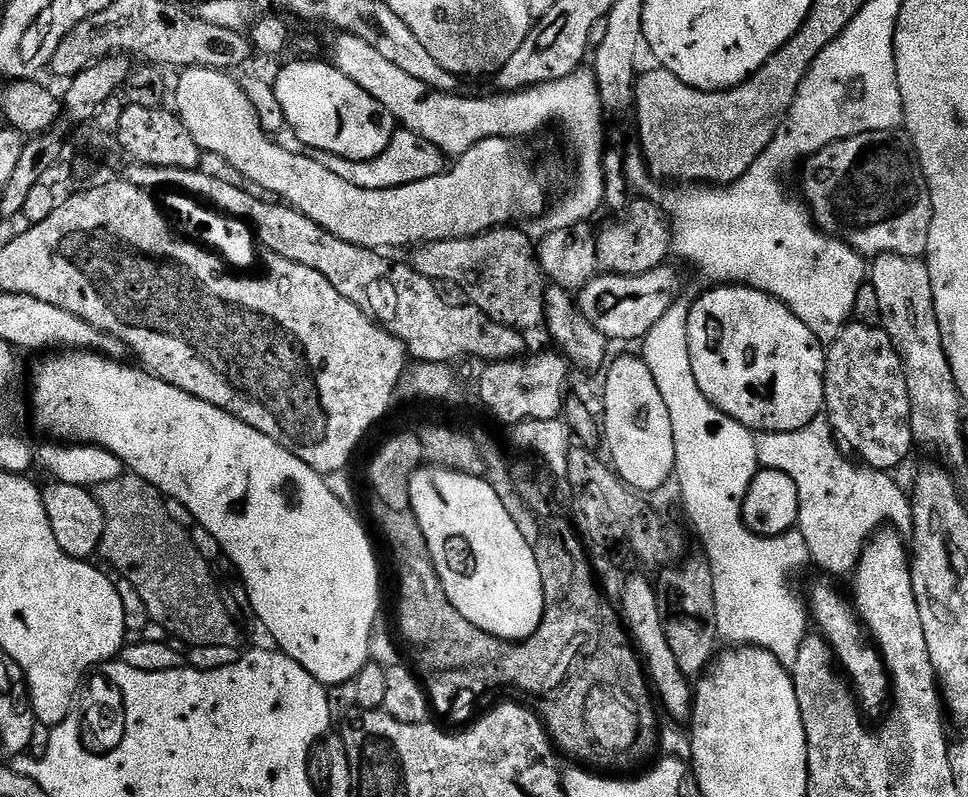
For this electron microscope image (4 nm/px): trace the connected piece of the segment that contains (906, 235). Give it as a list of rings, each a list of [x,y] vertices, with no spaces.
[[[899,131],[867,132],[834,142],[803,161],[804,177],[800,188],[804,191],[806,205],[815,225],[821,232],[851,246],[865,258],[894,254],[920,258],[928,251],[932,203],[928,183],[920,169],[911,140]]]

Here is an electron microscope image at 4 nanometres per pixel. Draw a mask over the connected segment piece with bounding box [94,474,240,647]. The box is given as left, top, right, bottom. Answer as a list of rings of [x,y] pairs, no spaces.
[[[120,474],[114,482],[97,484],[94,495],[104,515],[99,555],[104,555],[107,567],[116,571],[117,577],[134,586],[145,603],[149,621],[165,628],[173,641],[181,640],[185,646],[237,647],[240,636],[232,626],[227,606],[216,593],[212,572],[207,562],[188,546],[180,533],[181,525],[168,515],[161,493],[140,476]]]

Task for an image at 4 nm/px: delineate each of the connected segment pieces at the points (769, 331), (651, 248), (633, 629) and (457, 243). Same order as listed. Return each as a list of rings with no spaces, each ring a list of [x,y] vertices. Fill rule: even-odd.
[[[716,286],[705,296],[700,296],[691,301],[688,309],[688,330],[686,333],[686,354],[690,358],[690,366],[694,370],[694,382],[698,382],[698,390],[713,406],[724,413],[724,415],[745,424],[747,428],[757,433],[766,432],[793,432],[802,430],[802,426],[809,424],[815,416],[821,415],[824,407],[824,361],[826,359],[826,348],[822,341],[811,332],[802,321],[791,312],[780,300],[767,296],[756,288],[745,288],[743,286]]]
[[[632,204],[627,205],[624,217],[617,224],[608,224],[599,229],[596,238],[599,271],[614,276],[637,276],[646,274],[658,264],[669,259],[672,252],[672,230],[670,221],[662,211],[661,205]]]
[[[632,576],[623,581],[623,592],[618,601],[622,609],[622,620],[642,657],[643,667],[646,669],[647,679],[658,697],[661,709],[668,711],[669,721],[691,721],[692,701],[694,690],[689,679],[678,670],[678,664],[674,662],[674,654],[670,654],[670,646],[666,642],[664,634],[664,619],[662,617],[662,604],[658,599],[658,592],[652,589],[651,584],[642,576]]]
[[[501,226],[491,232],[481,232],[478,236],[463,236],[460,240],[439,240],[413,247],[410,252],[412,269],[431,281],[454,282],[459,289],[465,291],[465,298],[471,307],[477,308],[502,326],[528,334],[531,328],[539,329],[544,323],[546,277],[540,269],[533,237],[529,236],[527,231],[520,229],[519,232],[516,228],[519,227]]]

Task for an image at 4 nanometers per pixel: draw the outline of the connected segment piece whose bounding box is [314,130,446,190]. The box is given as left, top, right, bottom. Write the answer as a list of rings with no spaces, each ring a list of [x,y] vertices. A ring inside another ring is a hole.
[[[407,130],[393,131],[392,141],[388,143],[386,151],[378,154],[378,158],[373,160],[347,160],[329,152],[316,152],[314,159],[326,170],[338,174],[338,178],[354,186],[362,186],[366,190],[397,188],[410,182],[422,182],[426,178],[440,176],[446,170],[446,157],[438,150],[438,146]]]

